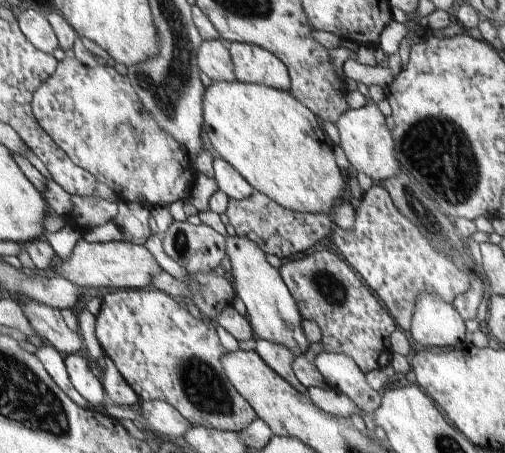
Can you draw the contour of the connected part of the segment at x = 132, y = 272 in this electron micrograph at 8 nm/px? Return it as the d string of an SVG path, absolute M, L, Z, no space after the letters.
M80 238L72 255L66 261L56 259L48 273L60 275L79 286L116 287L120 290L145 290L152 286L152 277L163 269L152 253L143 245L130 241L111 240L88 242Z

